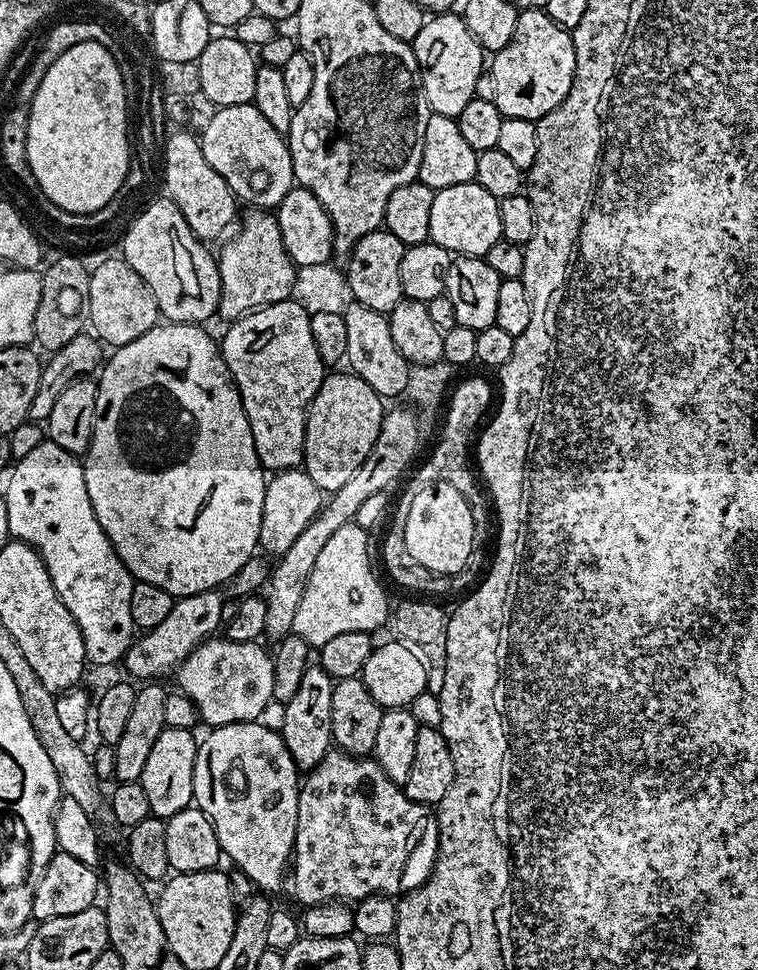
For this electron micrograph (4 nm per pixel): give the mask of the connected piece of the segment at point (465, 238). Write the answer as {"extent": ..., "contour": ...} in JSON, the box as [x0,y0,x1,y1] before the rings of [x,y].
{"extent":[428,183,502,256],"contour":[[[478,183],[459,184],[441,188],[436,192],[434,206],[430,206],[430,234],[428,240],[442,246],[456,256],[483,256],[490,246],[502,237],[500,221],[500,201],[490,190],[482,190]]]}

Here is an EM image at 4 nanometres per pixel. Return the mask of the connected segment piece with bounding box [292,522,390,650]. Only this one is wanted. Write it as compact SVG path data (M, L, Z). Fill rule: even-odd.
M355 522L342 526L342 530L330 537L330 542L322 546L322 554L318 554L318 562L314 562L314 570L306 582L306 594L302 594L302 603L298 606L298 615L294 617L292 632L300 636L313 649L319 650L330 638L337 634L346 634L349 630L362 630L363 632L375 633L389 623L390 603L384 593L382 585L376 581L372 573L372 560L368 557L369 533L359 528Z

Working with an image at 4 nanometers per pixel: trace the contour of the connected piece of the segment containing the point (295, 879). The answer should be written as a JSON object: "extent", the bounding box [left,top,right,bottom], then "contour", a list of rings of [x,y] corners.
{"extent":[290,750,429,905],"contour":[[[329,750],[318,762],[318,766],[314,766],[305,776],[308,777],[305,780],[303,777],[298,794],[298,830],[296,831],[294,855],[290,861],[290,888],[292,884],[292,892],[301,900],[301,905],[327,904],[329,900],[359,902],[368,896],[399,893],[401,891],[400,883],[404,880],[404,871],[408,868],[408,859],[412,856],[412,847],[424,836],[424,819],[427,816],[429,819],[429,809],[425,805],[411,800],[404,792],[403,787],[388,778],[382,770],[382,766],[378,766],[375,759],[372,758],[352,756],[349,752],[339,750]]]}

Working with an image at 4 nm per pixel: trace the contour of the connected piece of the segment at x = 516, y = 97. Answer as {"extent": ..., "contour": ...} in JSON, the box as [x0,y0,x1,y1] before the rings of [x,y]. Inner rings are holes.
{"extent":[490,8,576,121],"contour":[[[526,8],[520,12],[514,38],[490,60],[494,80],[494,100],[504,117],[538,121],[554,110],[570,94],[576,59],[569,29],[558,26],[543,8]]]}

